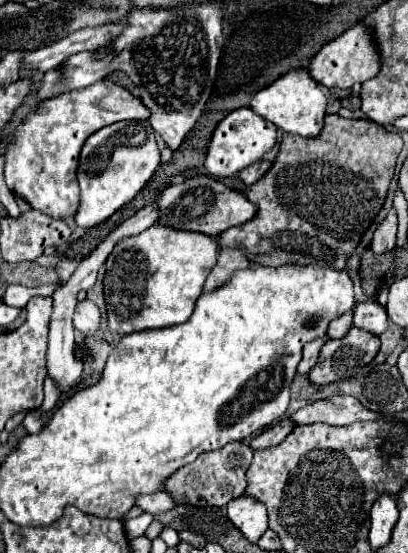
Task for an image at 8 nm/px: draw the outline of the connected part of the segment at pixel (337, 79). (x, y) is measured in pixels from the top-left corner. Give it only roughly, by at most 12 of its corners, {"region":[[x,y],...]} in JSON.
{"region":[[365,25],[323,45],[309,73],[327,89],[349,89],[379,73]]}

